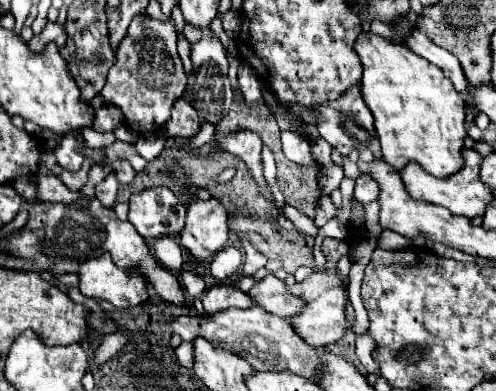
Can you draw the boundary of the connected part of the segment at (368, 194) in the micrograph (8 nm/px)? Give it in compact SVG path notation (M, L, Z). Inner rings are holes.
M360 175L356 179L356 187L354 187L354 197L362 203L370 203L370 201L376 201L378 199L378 193L380 193L380 187L378 183L368 177L368 175Z

